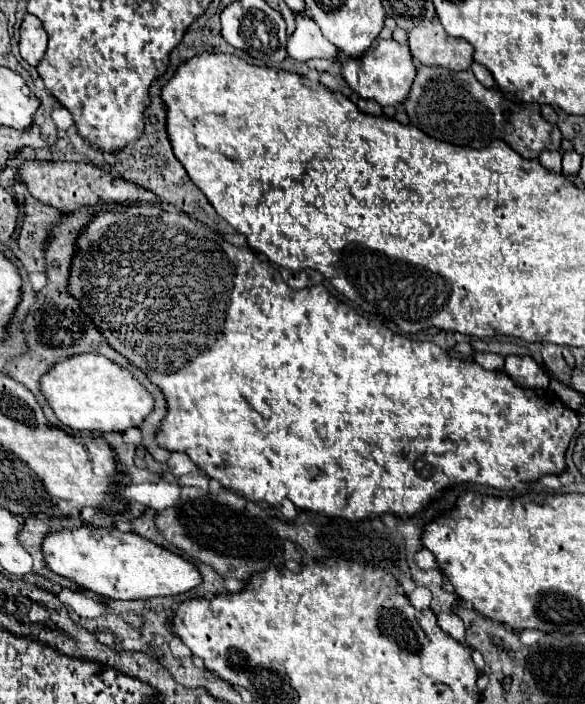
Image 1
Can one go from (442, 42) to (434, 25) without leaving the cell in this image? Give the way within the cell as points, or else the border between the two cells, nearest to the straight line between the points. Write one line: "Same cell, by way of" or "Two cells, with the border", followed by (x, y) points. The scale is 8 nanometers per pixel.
Same cell, by way of (441, 35)

